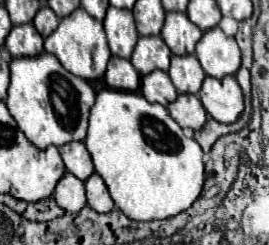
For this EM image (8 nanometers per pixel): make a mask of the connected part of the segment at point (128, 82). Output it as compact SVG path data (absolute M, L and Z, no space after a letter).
M110 57L108 69L104 75L104 81L112 89L122 89L122 91L138 91L140 87L140 73L132 67L128 59L120 57Z

